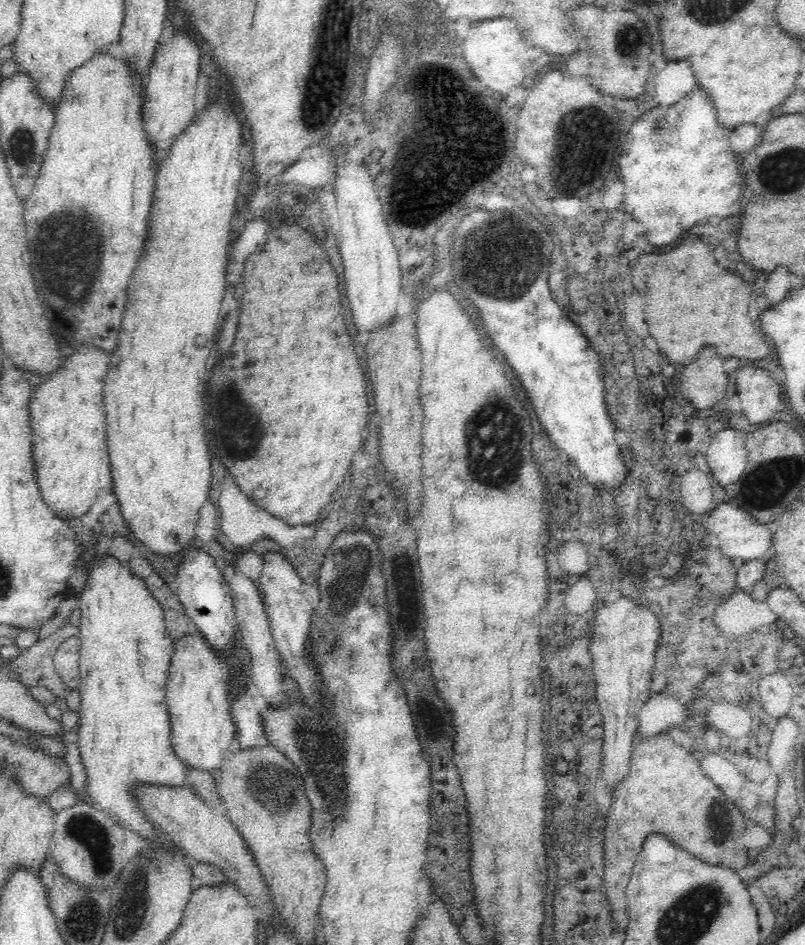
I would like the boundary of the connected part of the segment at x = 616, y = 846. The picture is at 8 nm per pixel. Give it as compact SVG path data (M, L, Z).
M662 732L661 734L642 739L640 735L636 734L633 741L633 750L631 754L631 764L628 776L622 780L622 782L618 782L617 786L614 788L611 794L611 806L610 810L608 810L608 815L605 816L605 830L604 835L604 864L605 871L602 874L601 885L603 887L603 892L606 895L606 901L608 902L608 906L610 906L610 910L612 910L612 920L614 920L614 926L620 926L620 928L626 928L626 924L628 924L628 910L629 905L627 904L627 895L626 890L629 883L629 878L631 877L637 856L641 851L641 844L646 840L648 834L650 832L662 832L662 834L666 834L678 848L684 848L686 852L690 852L690 854L694 854L694 856L698 856L698 858L702 858L704 862L709 862L710 864L723 864L732 870L739 871L741 868L746 866L746 862L748 862L748 854L747 849L743 844L743 832L744 832L744 818L742 812L736 805L735 802L728 802L728 798L718 790L718 786L700 770L700 766L698 766L698 760L696 760L696 756L694 756L694 752L692 750L686 750L686 748L682 747L680 743L676 744L674 739L668 732Z

